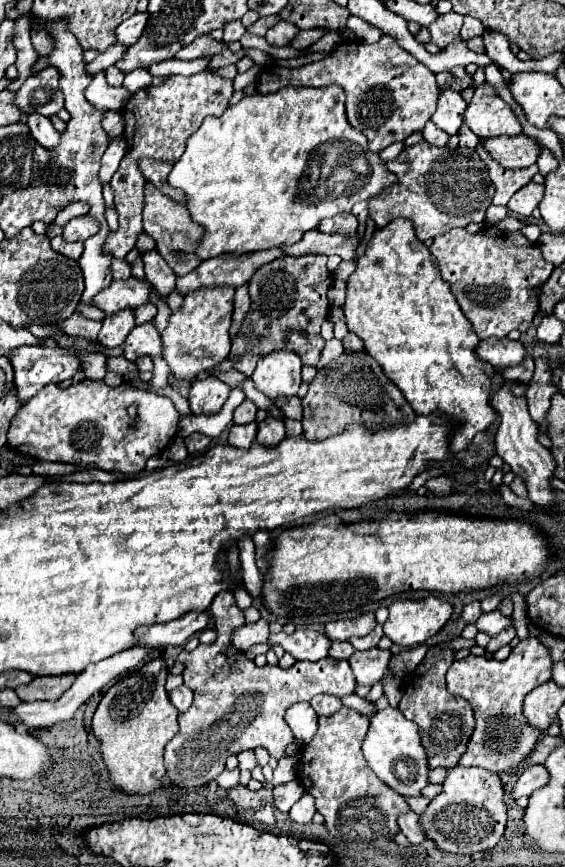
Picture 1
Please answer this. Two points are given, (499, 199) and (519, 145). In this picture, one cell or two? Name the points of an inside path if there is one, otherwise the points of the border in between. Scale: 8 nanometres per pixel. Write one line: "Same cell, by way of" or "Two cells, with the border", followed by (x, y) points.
Two cells, with the border (480, 144), (491, 156), (491, 159), (494, 159), (501, 167), (517, 170), (536, 164)

